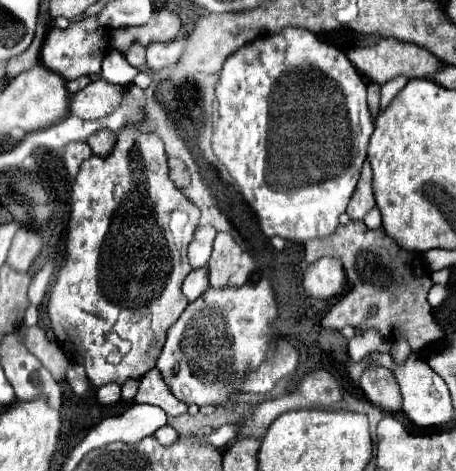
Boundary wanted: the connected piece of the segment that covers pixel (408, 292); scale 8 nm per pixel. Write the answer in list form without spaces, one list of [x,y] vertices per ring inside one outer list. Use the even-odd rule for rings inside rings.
[[[350,220],[346,226],[338,226],[328,238],[306,242],[306,262],[316,262],[324,256],[332,256],[342,262],[348,278],[348,290],[330,306],[322,318],[322,326],[330,326],[334,330],[344,326],[362,330],[378,328],[384,338],[406,338],[412,350],[420,350],[422,346],[438,340],[438,324],[434,320],[432,306],[426,300],[432,278],[422,254],[400,248],[396,240],[384,232],[384,228],[370,230],[364,222]],[[372,308],[376,308],[376,314],[370,316]]]

